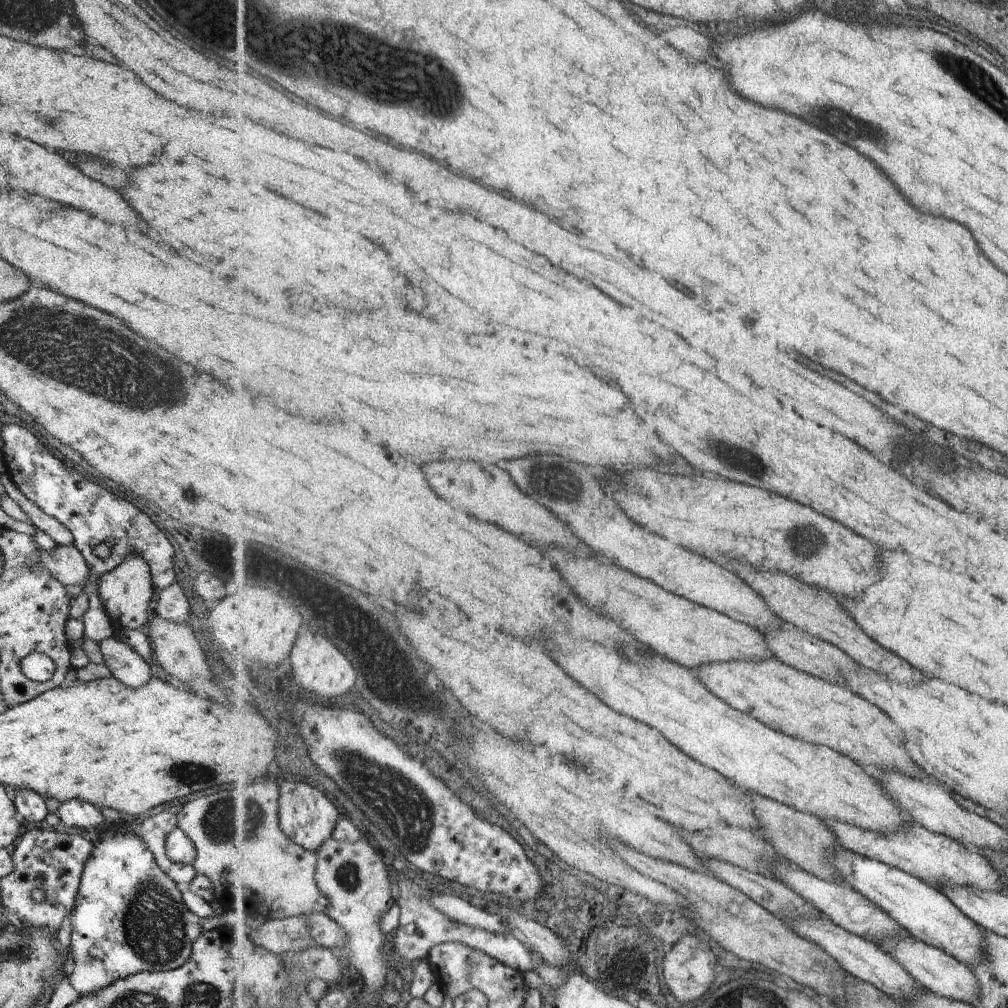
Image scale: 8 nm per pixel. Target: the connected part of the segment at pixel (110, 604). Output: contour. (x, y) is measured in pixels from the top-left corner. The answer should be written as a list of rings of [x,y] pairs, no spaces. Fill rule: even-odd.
[[[131,552],[115,568],[101,574],[97,578],[95,592],[97,592],[102,603],[101,606],[112,624],[117,624],[117,626],[120,624],[125,630],[144,632],[145,626],[147,626],[147,612],[151,608],[154,596],[148,565],[139,556],[139,552]]]

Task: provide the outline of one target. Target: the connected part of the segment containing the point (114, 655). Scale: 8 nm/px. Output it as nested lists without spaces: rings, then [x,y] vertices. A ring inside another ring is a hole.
[[[108,637],[98,642],[103,655],[103,666],[110,675],[127,688],[139,688],[152,677],[151,668],[145,660],[117,638]]]

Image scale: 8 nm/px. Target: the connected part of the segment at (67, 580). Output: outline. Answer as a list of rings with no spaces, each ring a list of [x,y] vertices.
[[[56,545],[49,552],[39,549],[39,558],[43,560],[47,572],[63,587],[73,585],[83,588],[87,584],[89,566],[72,545]]]

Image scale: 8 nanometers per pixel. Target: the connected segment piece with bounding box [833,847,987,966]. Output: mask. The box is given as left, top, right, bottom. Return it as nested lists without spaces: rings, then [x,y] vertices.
[[[835,850],[833,866],[839,870],[845,883],[857,892],[861,892],[867,900],[885,910],[893,920],[897,920],[912,937],[944,952],[969,965],[981,962],[985,952],[985,931],[982,926],[963,914],[939,889],[926,884],[918,877],[904,872],[901,868],[872,860],[856,854],[851,850]]]

